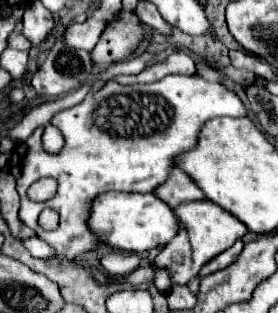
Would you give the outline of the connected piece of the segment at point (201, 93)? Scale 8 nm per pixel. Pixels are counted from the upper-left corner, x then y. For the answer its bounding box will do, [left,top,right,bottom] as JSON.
[17,75,247,261]

